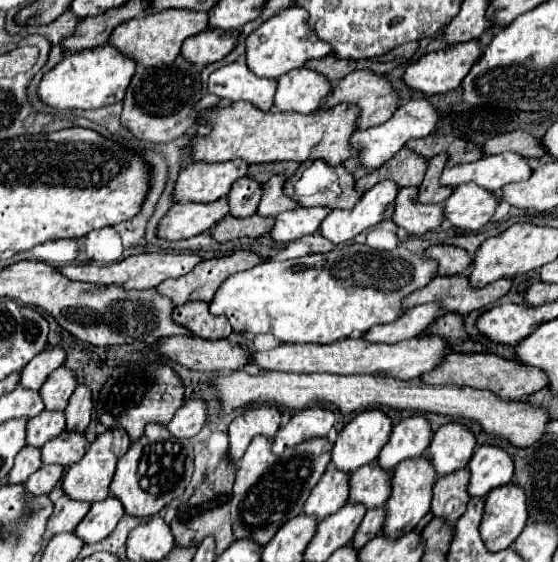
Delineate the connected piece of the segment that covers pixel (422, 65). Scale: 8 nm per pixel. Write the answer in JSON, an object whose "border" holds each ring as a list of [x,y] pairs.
{"border":[[[465,41],[465,43],[455,43],[449,45],[449,49],[441,49],[435,53],[427,53],[423,55],[419,61],[411,63],[405,69],[405,83],[415,89],[421,91],[425,95],[435,95],[435,93],[447,93],[453,91],[461,85],[461,81],[465,79],[465,75],[471,71],[471,67],[483,57],[483,47],[479,45],[479,41]]]}

